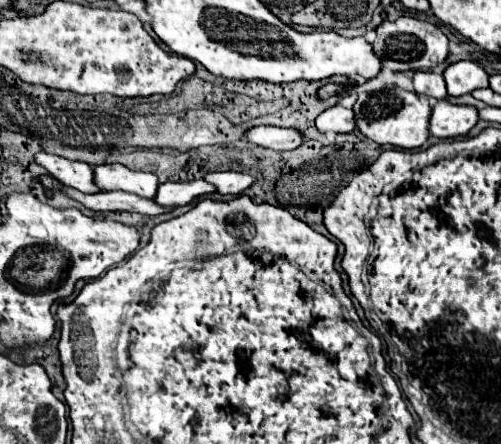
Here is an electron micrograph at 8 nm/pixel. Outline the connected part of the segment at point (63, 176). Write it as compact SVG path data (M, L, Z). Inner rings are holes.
M37 153L37 163L43 165L55 179L59 179L63 185L79 189L81 193L99 193L101 189L95 185L93 167L83 161L69 161L59 155L49 153Z

